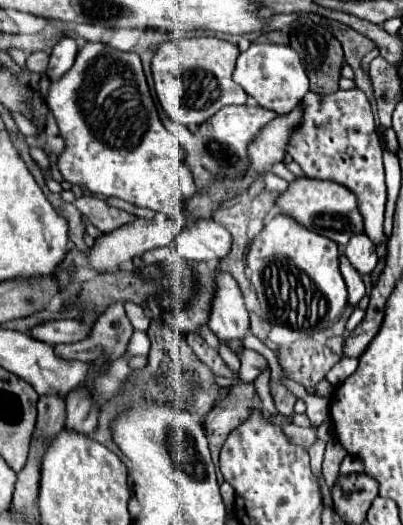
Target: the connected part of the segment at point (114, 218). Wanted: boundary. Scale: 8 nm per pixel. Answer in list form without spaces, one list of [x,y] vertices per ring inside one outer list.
[[[65,190],[60,196],[62,200],[74,204],[88,218],[88,222],[96,226],[102,234],[108,234],[112,228],[120,228],[132,220],[132,214],[118,210],[114,206],[108,206],[106,200],[100,200],[100,198],[94,198],[94,196],[76,198],[72,190]]]

